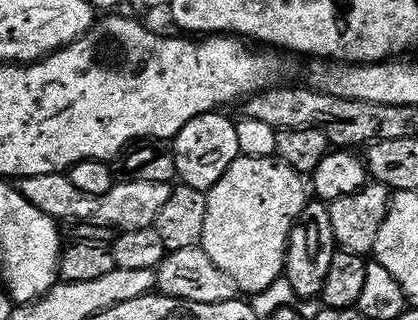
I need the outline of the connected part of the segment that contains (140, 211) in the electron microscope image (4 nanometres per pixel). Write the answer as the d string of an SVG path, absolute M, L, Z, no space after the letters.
M53 172L43 176L28 176L21 181L20 191L36 210L51 216L56 222L70 220L84 224L99 224L119 233L140 231L153 228L158 221L160 210L168 203L172 188L164 182L118 182L112 190L103 196L80 194L76 186L72 186L69 175Z

